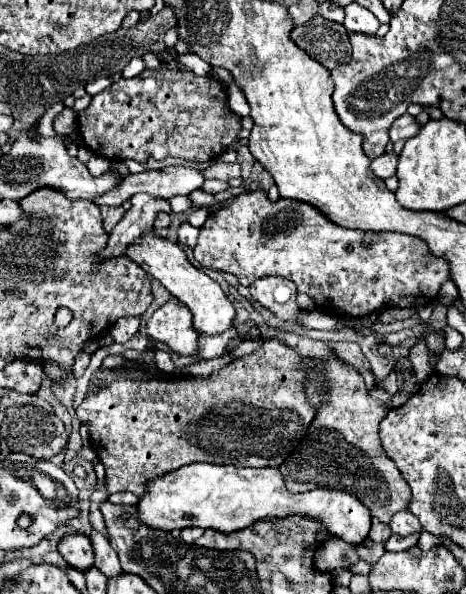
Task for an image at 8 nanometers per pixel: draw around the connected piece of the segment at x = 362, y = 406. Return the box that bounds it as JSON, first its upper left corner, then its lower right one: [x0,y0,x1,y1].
[279,355,411,523]

